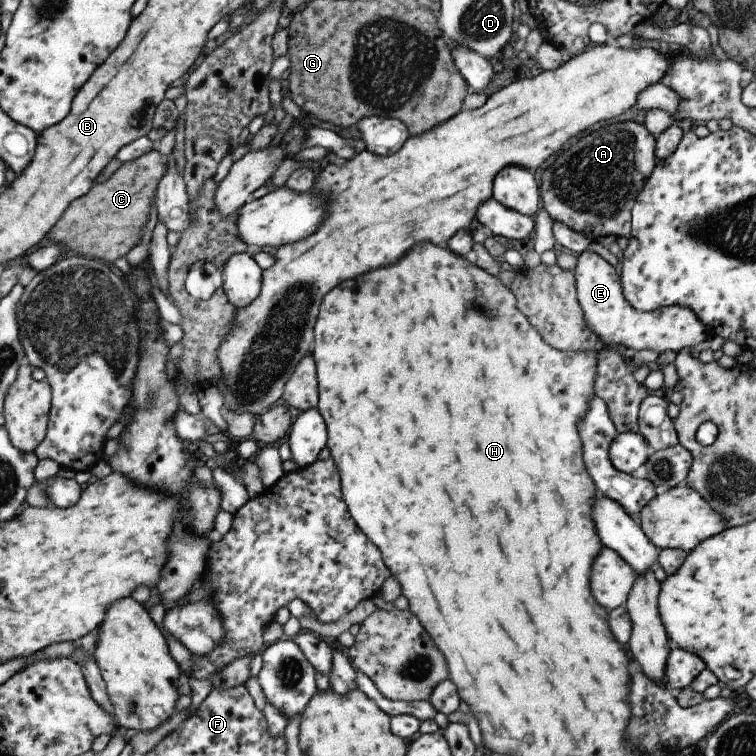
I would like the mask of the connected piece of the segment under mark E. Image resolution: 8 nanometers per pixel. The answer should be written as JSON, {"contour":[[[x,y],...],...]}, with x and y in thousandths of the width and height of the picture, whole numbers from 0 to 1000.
{"contour":[[[775,329],[763,340],[761,353],[763,396],[772,411],[774,425],[794,450],[794,458],[821,455],[839,463],[880,463],[897,466],[903,460],[926,459],[935,450],[935,431],[910,406],[889,403],[866,411],[847,413],[825,394],[821,365],[796,339]]]}

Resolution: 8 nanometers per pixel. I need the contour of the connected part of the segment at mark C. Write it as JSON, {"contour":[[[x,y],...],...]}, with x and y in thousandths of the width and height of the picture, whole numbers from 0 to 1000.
{"contour":[[[204,196],[176,213],[161,216],[143,238],[123,245],[123,249],[111,259],[102,262],[90,272],[79,291],[67,302],[62,320],[71,320],[86,328],[89,336],[97,335],[119,343],[130,343],[143,351],[167,339],[187,317],[187,304],[196,292],[201,263],[208,255],[208,243],[217,230],[221,212],[222,206],[209,202]]]}

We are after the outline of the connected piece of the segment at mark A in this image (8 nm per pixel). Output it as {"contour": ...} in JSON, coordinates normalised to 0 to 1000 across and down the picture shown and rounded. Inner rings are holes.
{"contour":[[[812,161],[780,175],[770,180],[749,201],[743,201],[712,235],[713,255],[720,267],[717,272],[733,292],[745,294],[750,300],[784,319],[794,312],[831,313],[835,308],[837,267],[868,220],[870,209],[866,201],[866,180],[851,161]]]}

